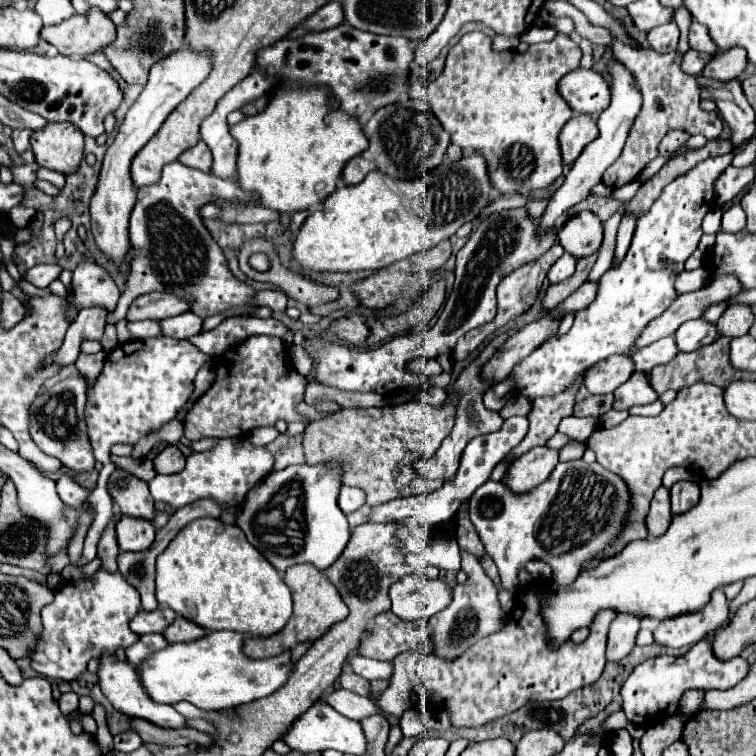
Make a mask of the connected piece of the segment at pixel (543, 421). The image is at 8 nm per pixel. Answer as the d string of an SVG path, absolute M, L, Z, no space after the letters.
M581 373L569 385L569 389L565 389L553 397L539 397L537 401L533 401L533 409L529 413L529 423L531 423L529 433L525 435L521 445L517 445L517 449L513 449L509 459L517 459L537 445L545 445L557 433L559 421L573 413L575 395L577 395L579 387L583 385L583 377L585 375Z

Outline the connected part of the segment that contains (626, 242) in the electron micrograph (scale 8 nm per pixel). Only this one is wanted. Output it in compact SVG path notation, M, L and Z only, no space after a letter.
M627 215L623 217L621 225L619 225L619 231L617 231L617 247L615 247L615 259L621 261L631 245L631 237L633 237L633 231L635 231L635 223L637 223L637 217L633 215Z

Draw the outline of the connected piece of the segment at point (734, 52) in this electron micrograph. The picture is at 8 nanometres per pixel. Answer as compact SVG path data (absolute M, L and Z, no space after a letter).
M731 47L727 51L717 51L711 61L703 69L703 77L717 79L717 81L731 81L737 79L747 65L747 53L741 47Z

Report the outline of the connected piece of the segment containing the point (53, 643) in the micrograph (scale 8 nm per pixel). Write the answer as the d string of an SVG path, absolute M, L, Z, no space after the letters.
M99 569L91 577L71 579L55 591L55 601L43 609L43 631L35 647L29 651L31 669L41 677L57 681L73 681L85 669L89 659L103 651L115 653L117 647L127 649L139 635L129 629L131 617L141 609L139 593L121 573Z

